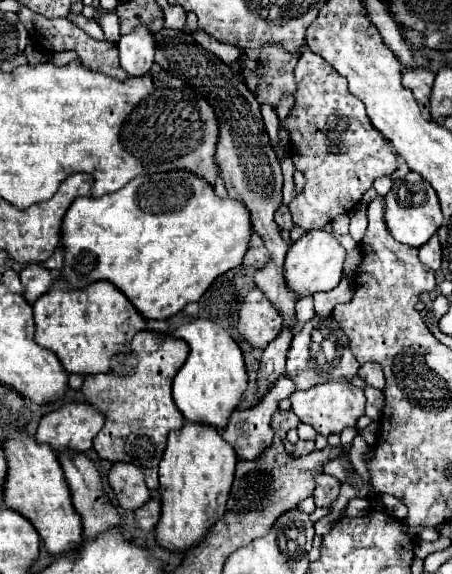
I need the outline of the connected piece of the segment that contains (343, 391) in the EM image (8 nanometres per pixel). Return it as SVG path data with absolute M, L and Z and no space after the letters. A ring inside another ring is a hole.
M330 380L318 386L312 386L308 390L296 390L292 396L292 410L300 418L300 422L310 424L316 428L316 432L328 436L332 432L342 432L346 426L354 426L356 420L364 414L364 392L358 386L352 386L348 380Z

